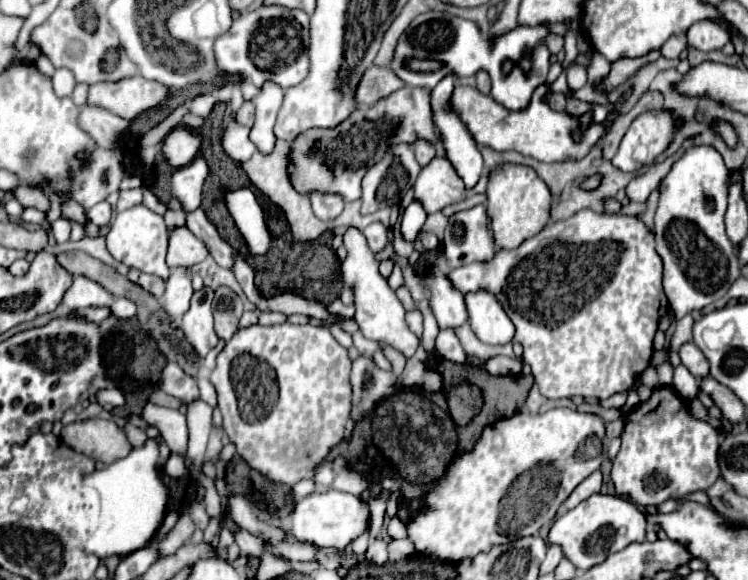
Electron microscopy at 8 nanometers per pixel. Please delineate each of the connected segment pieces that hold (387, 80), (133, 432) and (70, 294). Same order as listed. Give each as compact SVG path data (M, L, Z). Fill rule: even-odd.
M369 67L357 85L355 103L359 107L369 107L371 103L375 103L375 99L389 95L403 85L405 83L389 67Z
M127 423L127 427L125 427L125 433L127 433L127 439L129 439L129 443L133 445L133 447L143 447L145 443L147 443L147 433L141 429L141 427L135 427L135 425L131 425L131 423Z
M75 277L73 285L67 289L63 303L71 309L87 309L87 307L109 307L113 305L115 297L103 289L99 283L87 279L87 277Z

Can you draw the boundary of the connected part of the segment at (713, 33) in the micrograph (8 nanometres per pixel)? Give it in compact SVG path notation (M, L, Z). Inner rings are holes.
M713 21L693 23L687 31L687 41L691 47L701 51L721 51L729 43L731 35Z

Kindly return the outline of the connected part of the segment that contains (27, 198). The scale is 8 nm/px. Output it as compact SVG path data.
M19 185L15 189L11 189L11 195L23 205L23 207L35 207L39 211L47 211L49 209L49 199L43 195L43 191L39 189L31 189L27 185Z

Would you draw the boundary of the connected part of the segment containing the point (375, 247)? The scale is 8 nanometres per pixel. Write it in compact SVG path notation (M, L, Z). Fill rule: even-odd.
M371 223L371 225L363 231L363 235L365 235L367 245L369 245L369 249L371 249L373 253L383 251L385 245L389 243L389 237L387 237L387 233L385 233L385 225L381 225L381 223Z

